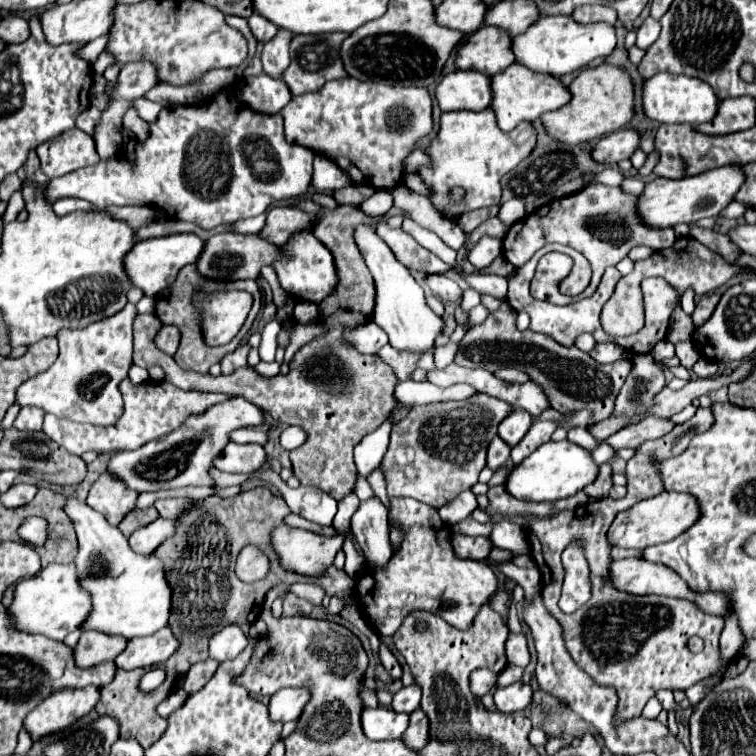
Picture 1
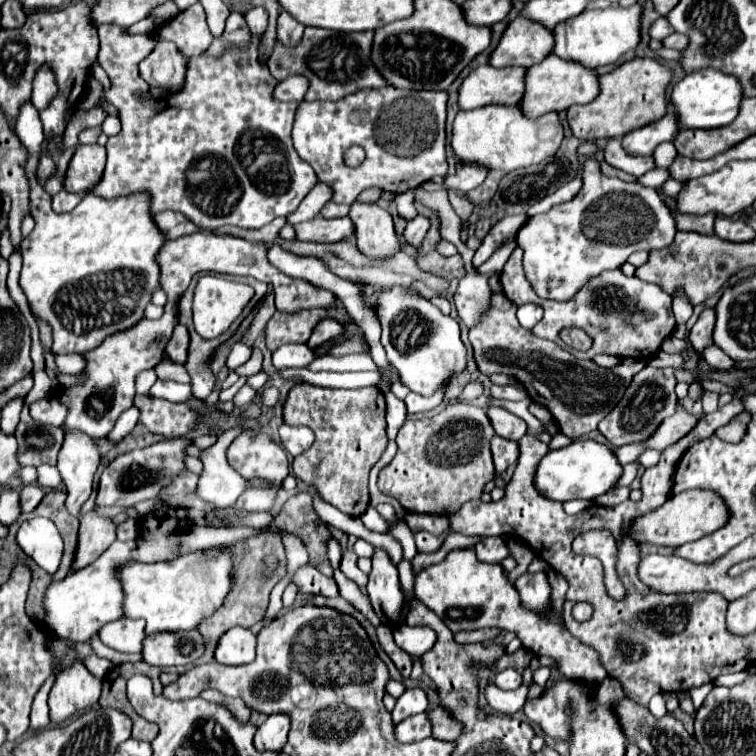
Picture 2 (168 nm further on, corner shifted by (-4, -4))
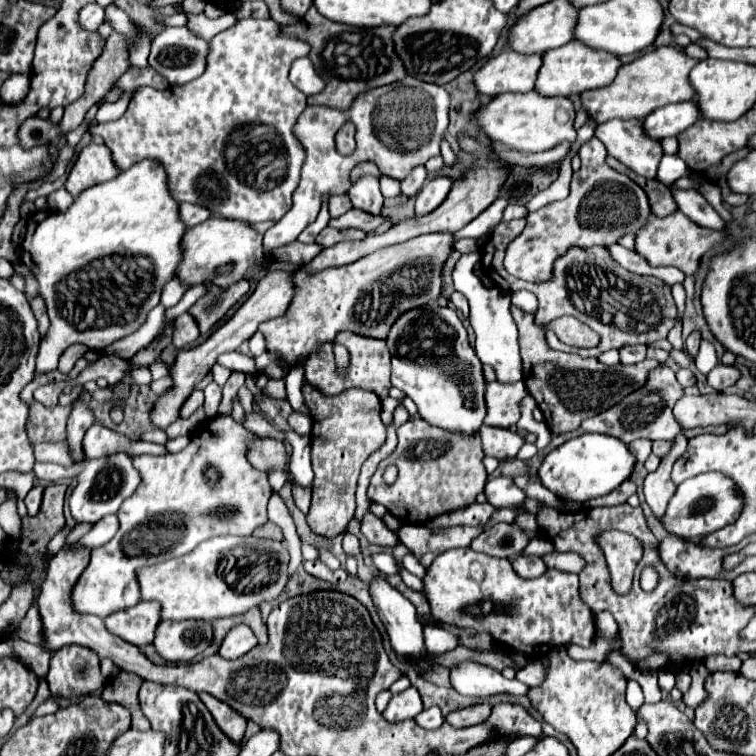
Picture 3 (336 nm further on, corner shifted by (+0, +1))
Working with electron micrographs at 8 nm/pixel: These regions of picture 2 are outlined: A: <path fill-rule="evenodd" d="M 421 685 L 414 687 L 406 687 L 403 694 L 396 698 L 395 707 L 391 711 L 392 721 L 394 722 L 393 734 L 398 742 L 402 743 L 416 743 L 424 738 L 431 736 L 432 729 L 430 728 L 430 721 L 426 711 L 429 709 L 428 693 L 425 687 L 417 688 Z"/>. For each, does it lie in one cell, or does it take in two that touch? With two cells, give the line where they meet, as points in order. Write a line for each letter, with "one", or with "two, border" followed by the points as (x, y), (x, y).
A: two, border (425, 712), (422, 711), (408, 715), (394, 724)

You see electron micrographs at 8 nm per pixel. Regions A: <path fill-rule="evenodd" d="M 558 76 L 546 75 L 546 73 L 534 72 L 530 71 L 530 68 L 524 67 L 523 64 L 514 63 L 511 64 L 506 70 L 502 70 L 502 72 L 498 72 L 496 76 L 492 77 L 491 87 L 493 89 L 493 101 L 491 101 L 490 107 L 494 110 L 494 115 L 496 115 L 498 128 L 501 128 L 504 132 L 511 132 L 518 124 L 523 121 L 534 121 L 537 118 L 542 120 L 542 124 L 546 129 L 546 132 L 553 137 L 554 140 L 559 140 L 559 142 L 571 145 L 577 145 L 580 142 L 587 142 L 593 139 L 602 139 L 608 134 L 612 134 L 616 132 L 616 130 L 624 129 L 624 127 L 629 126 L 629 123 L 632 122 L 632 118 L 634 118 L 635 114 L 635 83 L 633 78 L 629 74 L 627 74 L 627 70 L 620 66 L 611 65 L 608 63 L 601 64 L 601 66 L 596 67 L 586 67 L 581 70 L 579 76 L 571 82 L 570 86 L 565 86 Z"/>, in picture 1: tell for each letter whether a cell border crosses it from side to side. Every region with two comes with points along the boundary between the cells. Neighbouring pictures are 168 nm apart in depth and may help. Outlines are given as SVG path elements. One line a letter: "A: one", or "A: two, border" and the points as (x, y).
A: two, border (568, 86), (571, 98), (556, 109), (543, 113), (539, 117)

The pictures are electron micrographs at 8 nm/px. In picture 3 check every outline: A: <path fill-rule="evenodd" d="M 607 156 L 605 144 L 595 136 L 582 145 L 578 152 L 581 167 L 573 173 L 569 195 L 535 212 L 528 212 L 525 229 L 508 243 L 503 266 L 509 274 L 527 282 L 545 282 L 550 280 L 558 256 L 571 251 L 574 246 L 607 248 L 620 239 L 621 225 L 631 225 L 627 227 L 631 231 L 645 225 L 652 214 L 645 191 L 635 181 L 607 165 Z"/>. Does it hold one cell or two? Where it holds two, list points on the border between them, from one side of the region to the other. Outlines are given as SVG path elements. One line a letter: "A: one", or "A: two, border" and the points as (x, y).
A: one

